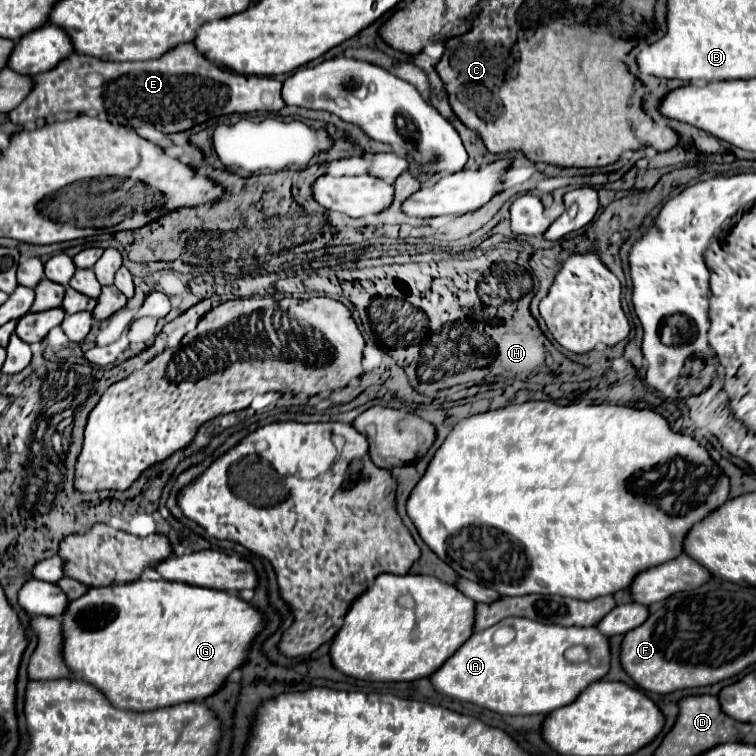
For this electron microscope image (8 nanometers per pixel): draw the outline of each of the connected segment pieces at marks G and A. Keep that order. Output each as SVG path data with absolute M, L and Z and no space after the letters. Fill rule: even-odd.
M136 580L130 584L116 584L116 586L102 586L102 588L90 588L88 594L84 594L82 598L70 602L68 610L62 616L62 628L64 628L64 660L68 664L68 668L76 674L76 678L94 684L96 688L100 688L108 700L112 702L112 706L122 708L122 710L136 710L136 712L148 712L148 710L156 710L156 708L168 708L168 706L176 706L182 702L196 702L196 700L204 700L212 694L216 694L228 680L228 676L244 666L250 660L250 646L254 642L254 638L264 630L264 614L258 612L252 604L244 602L238 594L230 594L230 592L220 592L220 590L210 590L210 588L200 588L200 586L192 586L192 584L182 584L182 582L170 582L170 580Z
M506 618L488 630L476 632L452 658L448 658L448 662L440 670L436 670L430 676L430 680L434 688L442 694L484 706L498 714L550 714L552 710L572 704L580 696L580 692L584 692L584 688L604 678L608 672L610 672L610 642L608 642L608 636L600 634L596 628L574 628L574 626L566 628L556 624L532 622L528 618ZM504 624L514 628L516 636L510 644L496 646L492 640L494 632ZM576 644L586 646L590 658L582 664L568 664L564 658L564 650Z

